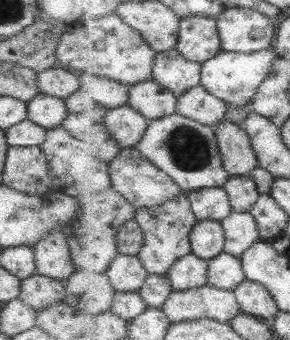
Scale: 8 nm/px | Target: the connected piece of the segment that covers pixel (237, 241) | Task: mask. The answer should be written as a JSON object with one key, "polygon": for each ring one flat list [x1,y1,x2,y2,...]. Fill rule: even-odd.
{"polygon":[[233,211,220,223,224,226,226,233,224,252,231,253,239,258,262,239,258,221,250,212]]}

